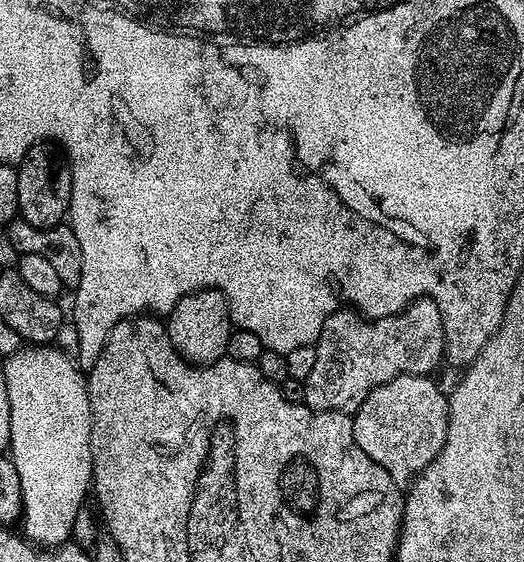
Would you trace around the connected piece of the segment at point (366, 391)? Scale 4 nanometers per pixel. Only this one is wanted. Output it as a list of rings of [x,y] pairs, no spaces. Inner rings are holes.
[[[416,299],[397,315],[382,319],[367,319],[353,309],[332,311],[319,333],[316,344],[315,365],[311,377],[304,379],[304,404],[313,411],[344,411],[352,413],[367,401],[367,397],[379,385],[400,375],[428,375],[446,358],[445,330],[443,317],[433,299]]]

